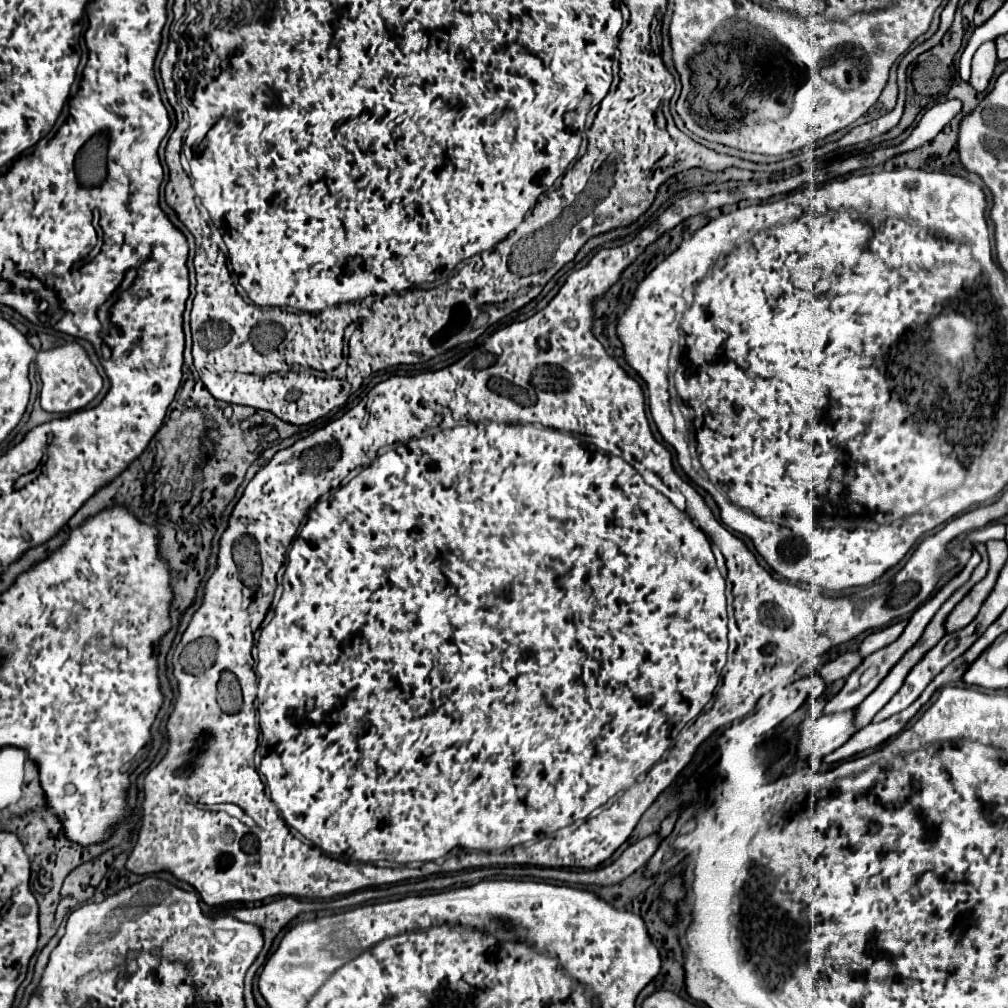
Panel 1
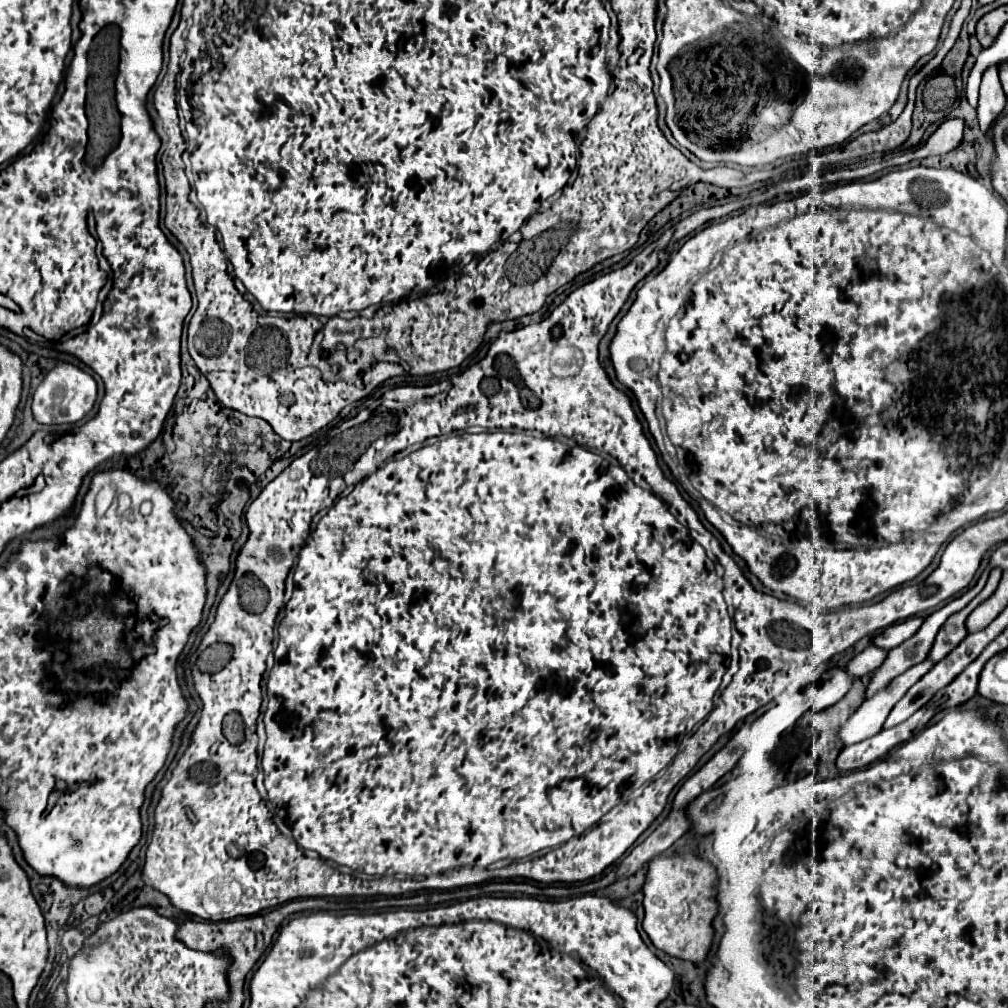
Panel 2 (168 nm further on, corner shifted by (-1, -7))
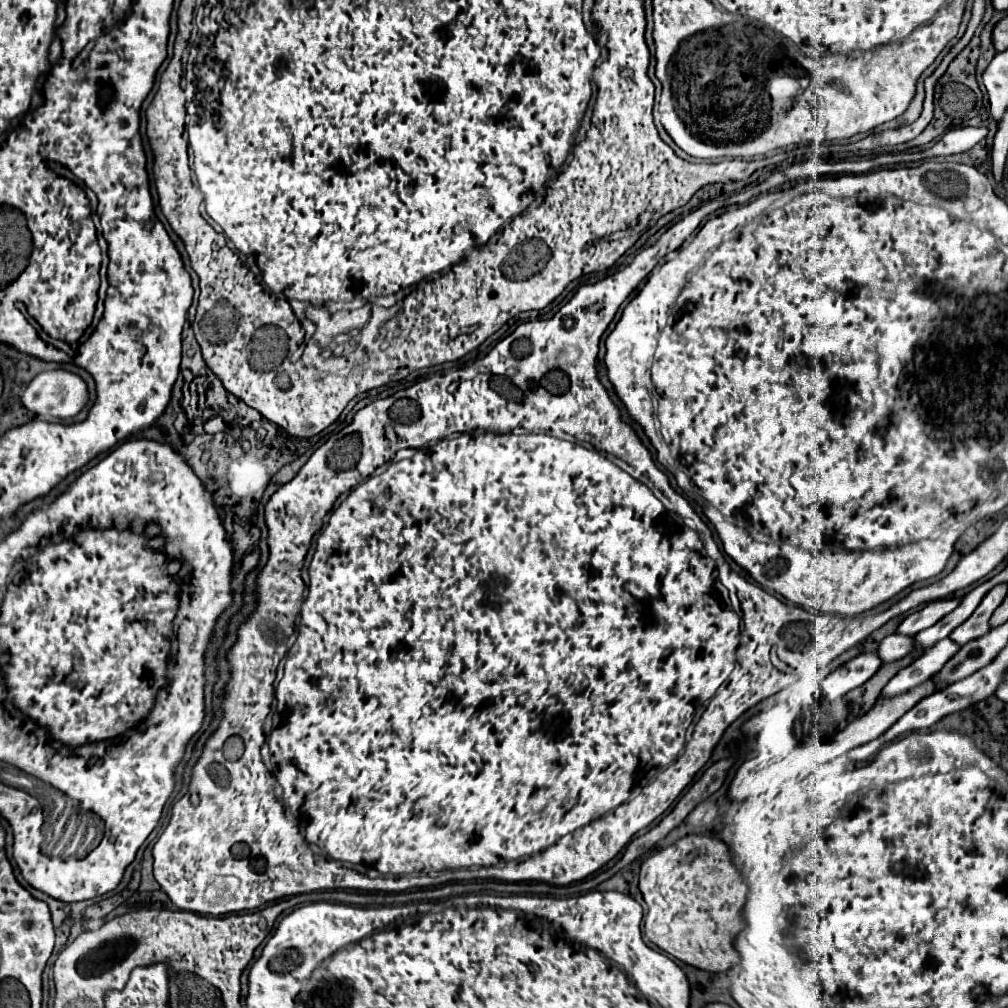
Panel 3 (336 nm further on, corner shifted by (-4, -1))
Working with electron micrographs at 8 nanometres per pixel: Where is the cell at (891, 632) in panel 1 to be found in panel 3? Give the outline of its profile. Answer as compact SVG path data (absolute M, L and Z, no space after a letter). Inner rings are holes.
M942 599L942 601L932 601L928 603L924 609L910 613L896 629L896 633L900 635L916 635L918 631L934 625L942 615L950 613L954 607L958 605L958 599Z

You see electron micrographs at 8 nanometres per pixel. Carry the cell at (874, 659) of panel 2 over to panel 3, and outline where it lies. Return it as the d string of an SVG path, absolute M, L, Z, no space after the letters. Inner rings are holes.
M888 635L882 639L878 645L878 657L882 663L890 663L894 659L902 659L906 653L912 651L912 637L902 637L902 635Z

